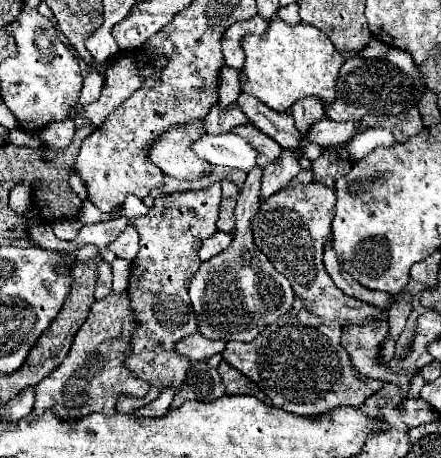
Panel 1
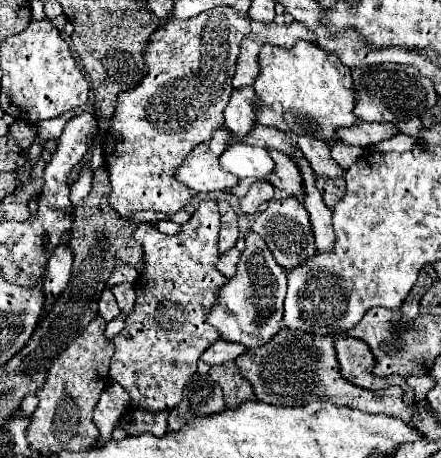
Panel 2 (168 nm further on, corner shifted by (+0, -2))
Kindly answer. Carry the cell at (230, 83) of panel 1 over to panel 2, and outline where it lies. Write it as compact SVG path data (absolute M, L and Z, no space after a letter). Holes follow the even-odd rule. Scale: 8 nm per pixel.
M252 87L232 91L230 103L224 111L226 127L242 141L256 125L256 107L258 107L258 97L252 91Z

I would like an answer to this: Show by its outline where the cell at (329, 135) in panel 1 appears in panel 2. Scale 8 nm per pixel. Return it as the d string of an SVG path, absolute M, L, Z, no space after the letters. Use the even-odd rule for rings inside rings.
M360 121L358 125L352 125L348 129L340 129L336 133L342 143L358 145L358 147L372 147L374 143L390 139L400 131L396 129L394 123L364 123L364 121Z

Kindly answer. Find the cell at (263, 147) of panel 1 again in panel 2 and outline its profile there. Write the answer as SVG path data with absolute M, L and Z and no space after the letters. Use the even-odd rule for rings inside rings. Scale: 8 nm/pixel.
M268 151L268 153L276 163L274 175L270 175L268 181L274 187L278 187L278 189L286 191L288 195L298 197L302 201L304 187L302 187L302 173L300 173L298 165L292 159L286 159L286 155L280 155L280 151Z

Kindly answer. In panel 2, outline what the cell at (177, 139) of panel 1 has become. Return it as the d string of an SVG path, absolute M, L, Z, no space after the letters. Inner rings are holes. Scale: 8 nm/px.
M226 129L214 131L212 139L206 143L200 143L184 161L182 167L178 167L176 177L182 179L184 185L198 193L210 193L210 191L230 191L238 187L238 177L222 171L220 167L220 155L226 151L226 145L230 145L230 133Z

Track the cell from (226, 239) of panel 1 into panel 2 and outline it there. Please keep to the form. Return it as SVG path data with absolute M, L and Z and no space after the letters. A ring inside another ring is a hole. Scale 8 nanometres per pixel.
M234 247L232 251L228 251L228 255L226 253L222 253L220 255L220 261L218 261L218 271L222 273L222 275L226 275L228 279L230 277L234 277L236 275L236 265L238 265L238 259L240 259L240 251Z

